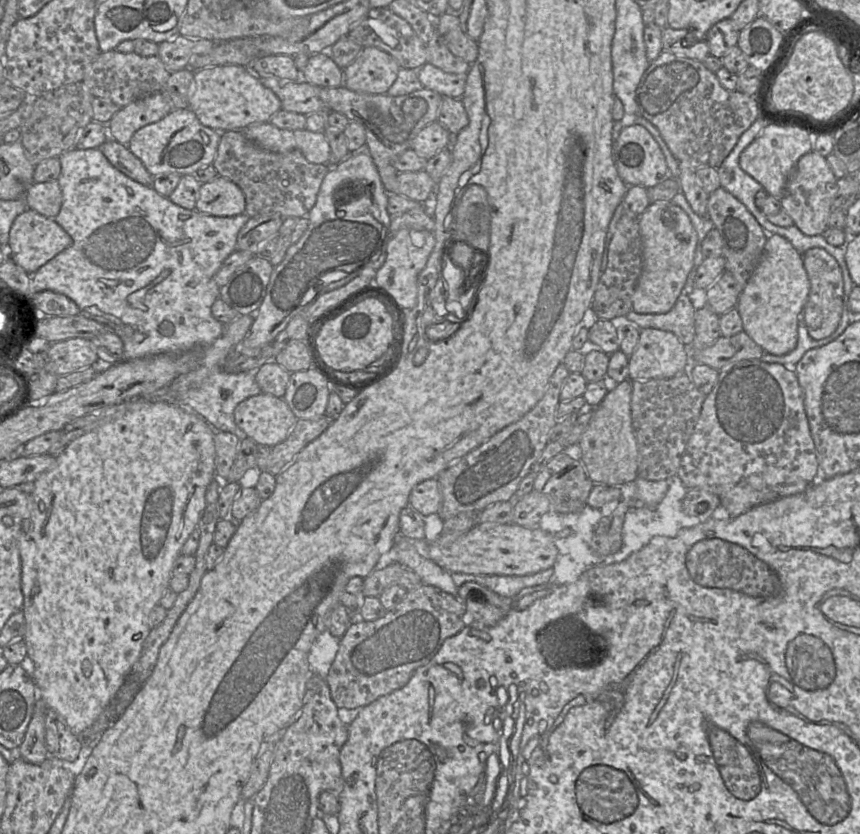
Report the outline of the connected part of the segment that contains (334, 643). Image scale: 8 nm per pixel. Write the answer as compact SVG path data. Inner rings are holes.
M329 630L322 632L313 642L308 656L310 670L327 681L329 669L339 649L340 639Z

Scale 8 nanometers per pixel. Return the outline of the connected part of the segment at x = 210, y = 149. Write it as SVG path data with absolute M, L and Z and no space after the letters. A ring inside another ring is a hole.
M173 109L158 122L137 130L132 136L129 150L141 160L154 177L158 174L193 174L214 162L221 133L204 126L190 109Z

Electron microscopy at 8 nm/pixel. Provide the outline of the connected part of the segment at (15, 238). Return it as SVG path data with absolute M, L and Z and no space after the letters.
M27 209L16 217L7 243L7 257L28 274L33 274L57 254L70 247L72 238L54 219L46 218L39 213Z

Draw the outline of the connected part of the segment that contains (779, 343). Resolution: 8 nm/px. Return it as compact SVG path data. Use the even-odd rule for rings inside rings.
M778 234L771 235L737 303L743 331L765 353L773 355L790 353L797 346L798 322L809 292L810 281L804 267L803 256L786 238Z

